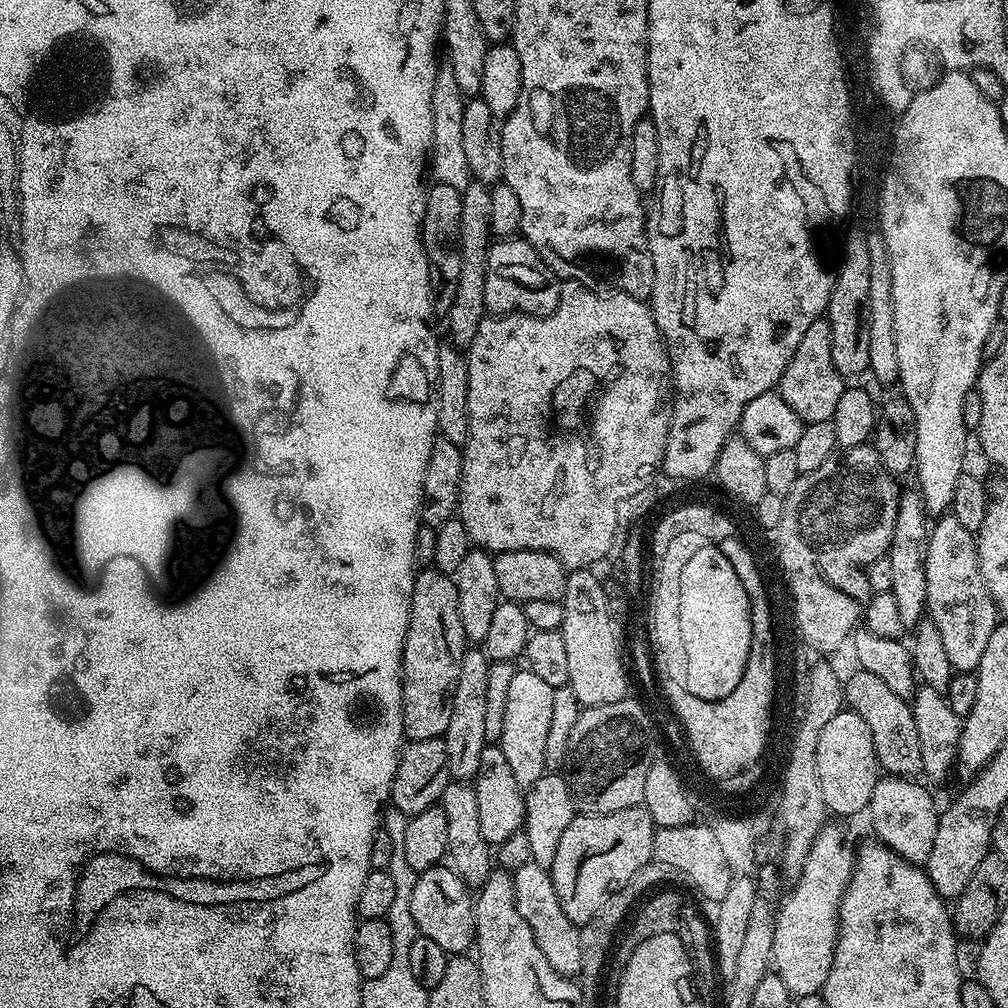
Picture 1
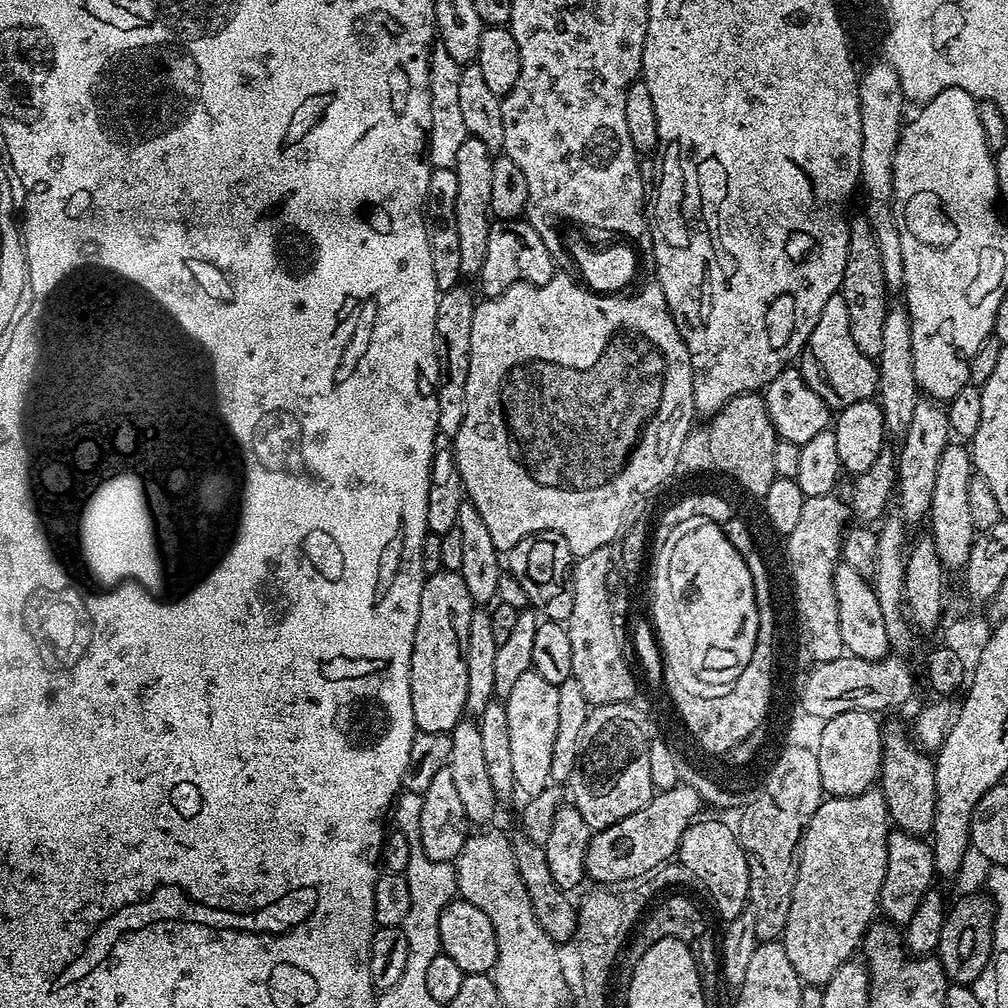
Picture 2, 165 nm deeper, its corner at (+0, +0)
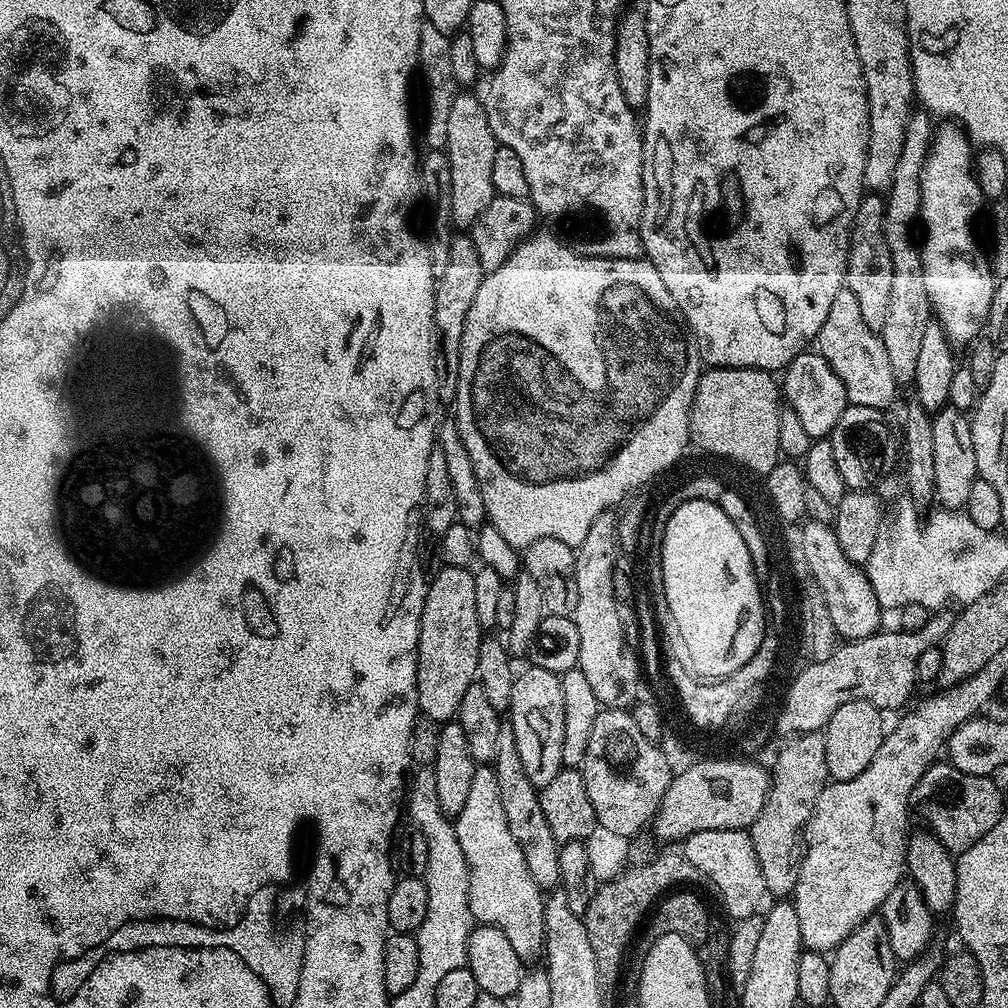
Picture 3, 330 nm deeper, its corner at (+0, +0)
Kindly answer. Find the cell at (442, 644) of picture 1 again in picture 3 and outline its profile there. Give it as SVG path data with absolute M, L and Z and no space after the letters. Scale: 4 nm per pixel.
M442 567L430 581L424 593L424 609L420 619L420 637L416 647L416 693L418 709L437 722L451 721L462 706L462 698L470 686L477 683L478 650L482 629L478 609L474 607L474 578L468 568Z

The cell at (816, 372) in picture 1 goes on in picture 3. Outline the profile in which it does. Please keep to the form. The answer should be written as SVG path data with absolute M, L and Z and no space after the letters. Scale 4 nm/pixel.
M842 287L838 294L834 294L830 314L826 314L826 322L822 322L822 330L817 334L814 344L822 358L830 362L830 370L834 370L838 378L842 378L849 405L888 410L898 391L894 370L890 366L890 358L886 354L886 346L880 340L879 332L866 326L862 310L858 306L858 298L848 287Z

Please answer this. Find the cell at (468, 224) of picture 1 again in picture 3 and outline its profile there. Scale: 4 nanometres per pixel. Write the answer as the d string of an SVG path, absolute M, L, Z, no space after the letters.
M461 91L450 105L450 115L446 121L446 142L444 148L450 162L450 206L453 225L471 226L490 206L497 196L494 190L493 169L494 150L497 142L490 130L488 115L483 99L479 95L471 96L471 91Z

